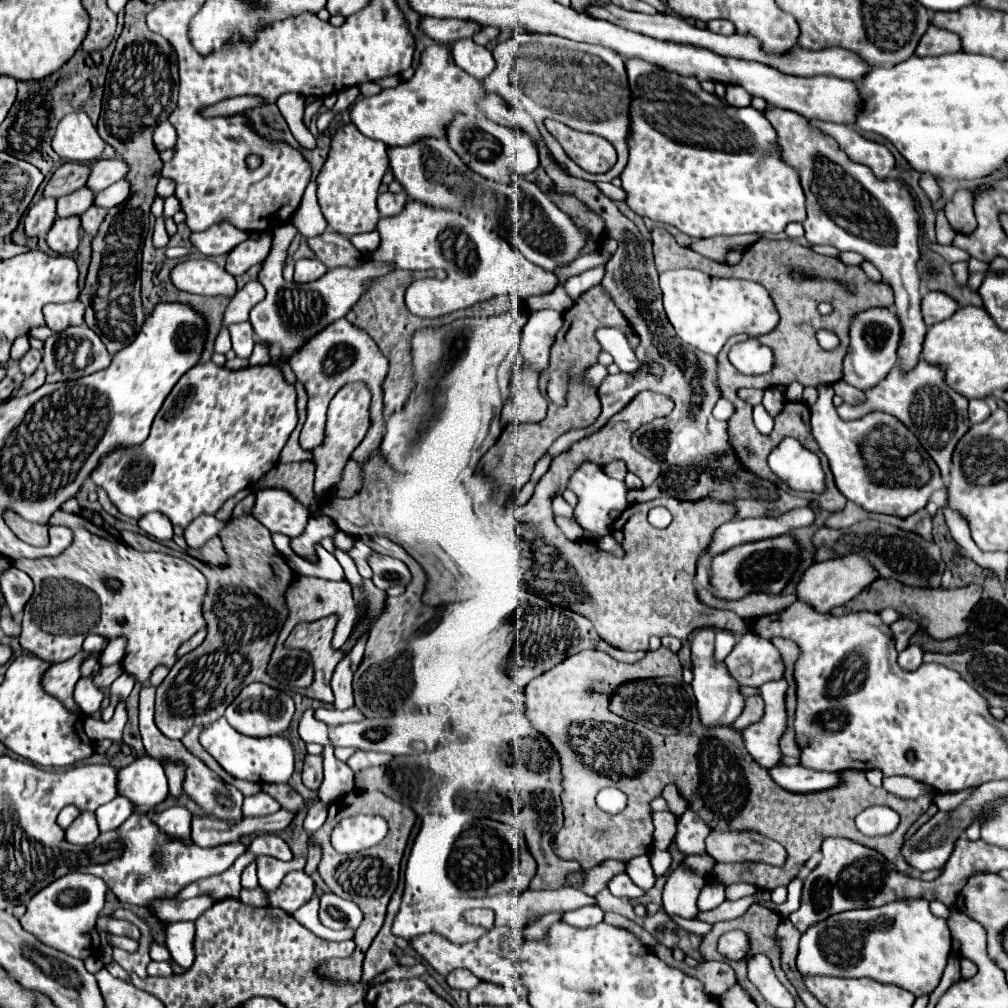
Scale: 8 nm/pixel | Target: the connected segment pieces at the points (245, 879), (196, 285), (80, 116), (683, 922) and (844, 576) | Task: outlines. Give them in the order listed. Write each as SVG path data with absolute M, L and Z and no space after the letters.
M251 862L245 870L243 870L243 874L241 874L241 886L243 888L257 888L257 866L255 866L255 862Z
M187 260L173 268L171 280L179 290L199 296L227 296L237 294L235 276L219 268L211 260Z
M73 112L57 124L51 146L63 160L87 164L101 158L105 142L85 112Z
M674 916L672 920L680 927L688 931L689 933L696 934L703 937L709 933L712 929L712 925L695 920L695 919L683 919L679 916Z
M849 554L849 556L837 558L837 560L817 562L817 564L809 566L809 568L803 572L801 580L797 582L795 594L797 594L797 600L813 606L817 612L829 612L831 608L843 606L843 604L847 604L849 600L853 600L853 598L855 598L863 588L867 588L875 578L877 578L877 572L875 572L875 568L873 568L865 558L861 558L859 554Z

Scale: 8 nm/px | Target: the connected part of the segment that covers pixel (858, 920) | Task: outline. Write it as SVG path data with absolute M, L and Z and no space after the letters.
M905 900L881 908L841 912L815 924L801 936L797 968L803 974L867 976L881 984L895 984L915 996L923 996L937 988L949 952L951 934L947 922L931 914L927 900Z

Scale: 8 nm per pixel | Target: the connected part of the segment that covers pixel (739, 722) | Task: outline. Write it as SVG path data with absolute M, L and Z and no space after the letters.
M759 694L749 696L749 698L745 698L745 708L743 708L741 716L731 724L731 728L741 730L741 728L757 722L761 716L763 716L763 700L761 700L761 696Z

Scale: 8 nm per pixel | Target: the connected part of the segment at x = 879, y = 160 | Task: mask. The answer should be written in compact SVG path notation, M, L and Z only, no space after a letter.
M809 120L809 122L811 126L817 126L819 130L823 130L827 136L835 138L839 148L851 160L869 166L879 180L889 178L889 172L895 168L895 158L883 144L865 140L861 134L855 132L855 128L847 124L833 124L833 122L823 122L823 120Z

